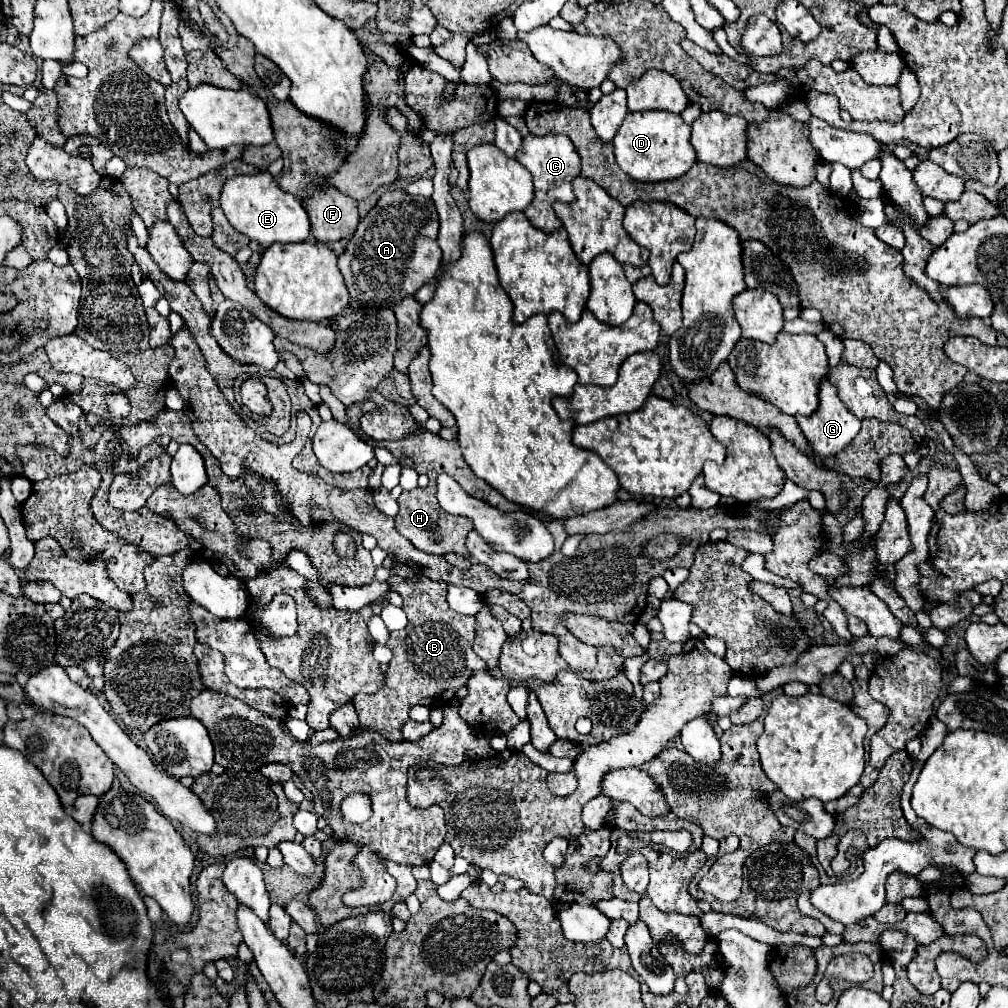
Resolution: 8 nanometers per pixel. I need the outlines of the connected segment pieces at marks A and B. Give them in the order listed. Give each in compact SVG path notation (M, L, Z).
M403 189L383 193L377 205L367 213L367 217L359 221L357 231L347 245L347 251L339 255L339 269L351 293L349 305L353 309L357 309L357 305L379 305L379 307L395 305L403 297L413 295L423 283L433 281L441 267L441 249L437 245L437 233L439 223L433 199L425 199L421 195L409 195Z
M419 579L413 583L403 583L397 587L399 595L403 597L403 611L407 613L407 627L401 631L391 633L391 639L387 647L393 651L393 661L387 669L387 683L373 695L355 695L353 705L357 709L361 727L371 727L373 731L381 733L383 737L391 741L401 741L401 727L409 719L409 709L413 705L447 705L459 687L467 683L467 679L479 671L485 669L485 663L481 663L481 657L473 653L473 637L475 637L475 617L461 615L453 611L447 603L447 585L443 581L431 581L431 579Z

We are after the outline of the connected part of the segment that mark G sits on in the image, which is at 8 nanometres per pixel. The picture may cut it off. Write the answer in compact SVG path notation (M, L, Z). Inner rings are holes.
M825 379L821 383L821 399L819 399L817 411L811 417L801 417L799 415L797 423L799 423L803 435L805 435L805 439L809 443L809 451L815 457L819 457L819 459L833 457L839 451L843 451L853 441L853 437L859 433L859 429L861 429L861 421L843 405L843 401L837 397L837 391L829 383L829 379Z

